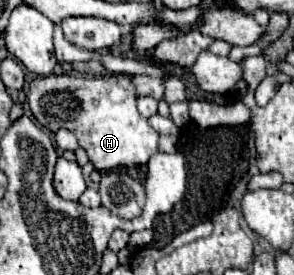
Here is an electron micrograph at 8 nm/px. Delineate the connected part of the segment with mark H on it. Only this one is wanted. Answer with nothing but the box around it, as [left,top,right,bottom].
[26,73,158,171]

